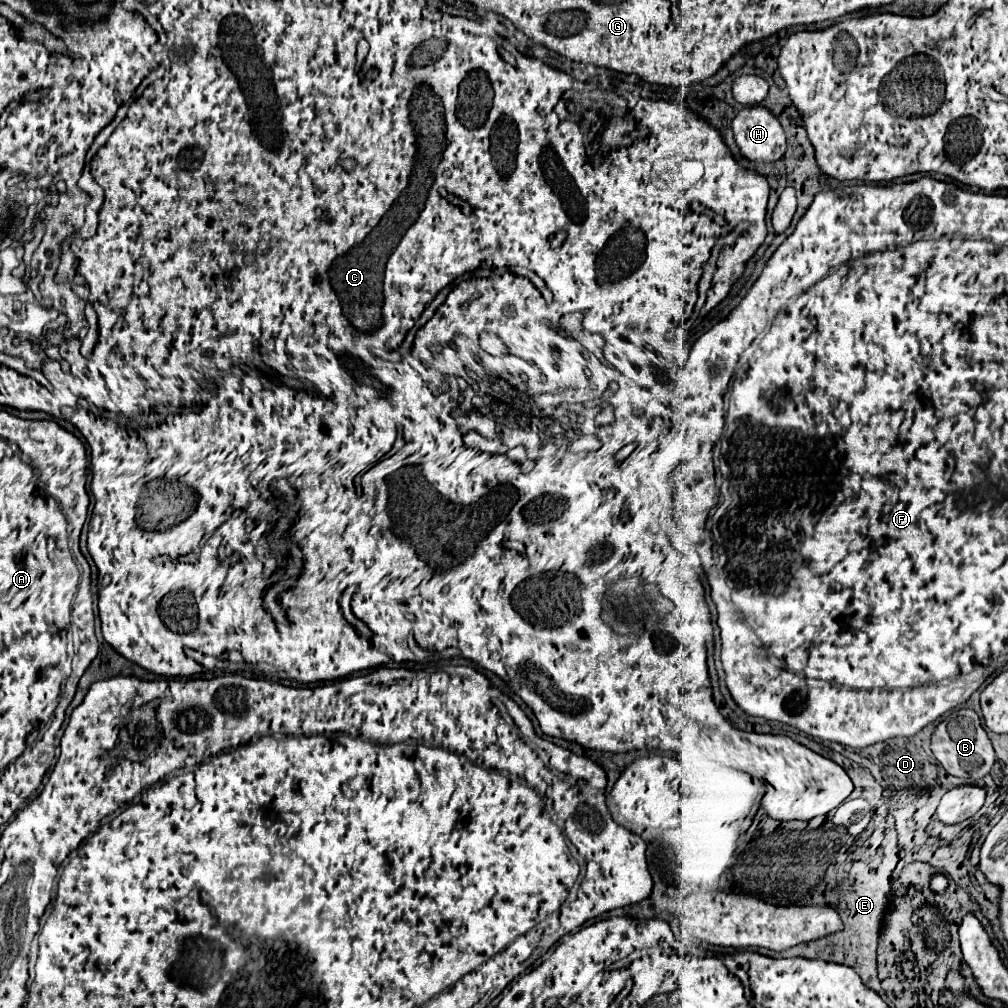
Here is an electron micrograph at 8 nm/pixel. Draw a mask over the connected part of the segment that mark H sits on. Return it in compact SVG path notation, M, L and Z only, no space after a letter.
M746 106L732 120L734 142L750 162L774 164L786 152L786 136L780 122L764 106Z

